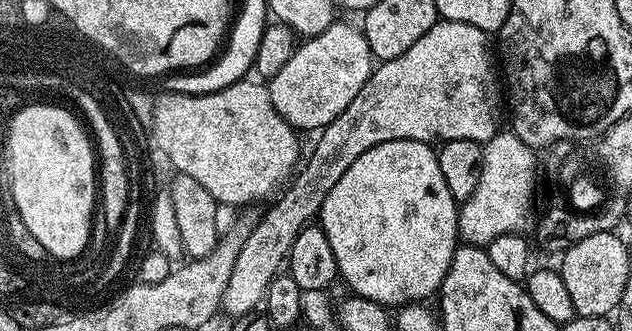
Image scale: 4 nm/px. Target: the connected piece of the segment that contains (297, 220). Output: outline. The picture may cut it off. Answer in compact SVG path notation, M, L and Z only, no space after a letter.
M438 19L437 24L431 26L431 30L427 30L427 34L423 34L423 38L415 42L415 46L411 46L411 50L403 50L399 58L380 61L367 78L363 90L355 94L351 106L347 106L347 110L343 110L343 114L339 114L335 122L320 129L318 136L321 137L318 138L313 153L304 157L299 171L288 181L289 189L266 212L262 220L256 221L251 234L241 247L239 258L235 260L235 270L231 272L231 282L227 284L225 291L224 307L229 307L233 314L249 314L256 309L253 307L257 303L260 305L266 299L269 284L282 271L295 238L306 227L307 222L312 221L309 219L312 216L314 219L320 213L327 194L335 187L335 182L343 178L343 174L351 167L351 162L359 158L359 154L367 154L367 150L383 142L396 140L484 142L490 140L499 130L500 124L497 123L501 120L501 108L503 112L503 92L499 87L499 72L495 67L490 37L475 26L467 26L467 22Z

